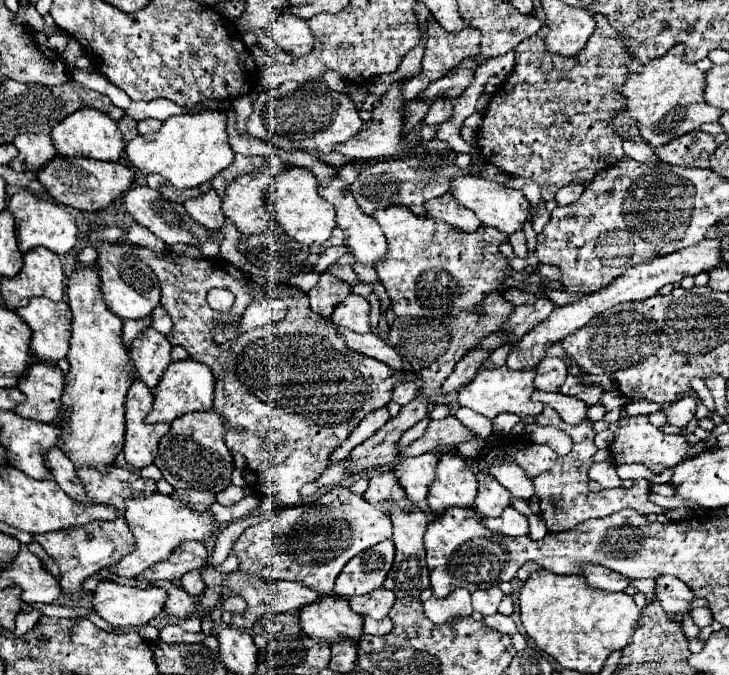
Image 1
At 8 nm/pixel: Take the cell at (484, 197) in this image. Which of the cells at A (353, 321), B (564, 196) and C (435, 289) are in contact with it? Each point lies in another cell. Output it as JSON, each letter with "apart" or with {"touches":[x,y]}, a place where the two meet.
{"A":"apart","B":"apart","C":{"touches":[495,229]}}

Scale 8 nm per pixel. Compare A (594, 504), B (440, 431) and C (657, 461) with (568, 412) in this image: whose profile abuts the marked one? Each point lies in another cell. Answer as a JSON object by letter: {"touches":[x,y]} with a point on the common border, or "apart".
{"A":{"touches":[562,419]},"B":"apart","C":"apart"}

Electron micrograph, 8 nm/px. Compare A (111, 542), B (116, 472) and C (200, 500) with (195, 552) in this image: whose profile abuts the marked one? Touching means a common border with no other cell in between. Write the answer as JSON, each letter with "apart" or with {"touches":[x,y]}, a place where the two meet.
{"A":"apart","B":"apart","C":"apart"}

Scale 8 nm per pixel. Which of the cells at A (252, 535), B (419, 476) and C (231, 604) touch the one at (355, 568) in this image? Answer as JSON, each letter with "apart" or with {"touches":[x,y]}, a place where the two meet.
{"A":{"touches":[354,557]},"B":"apart","C":"apart"}

